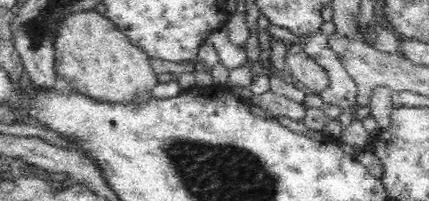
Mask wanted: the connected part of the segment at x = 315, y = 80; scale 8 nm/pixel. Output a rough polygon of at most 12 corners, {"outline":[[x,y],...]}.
{"outline":[[286,52],[285,65],[299,86],[328,89],[326,70],[306,52]]}

